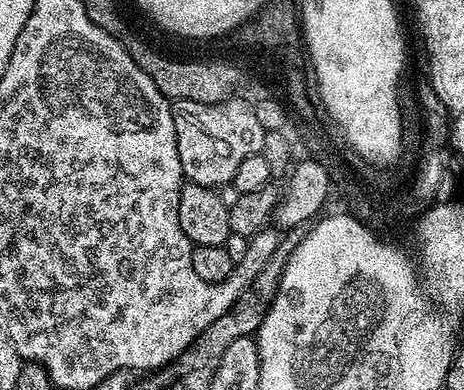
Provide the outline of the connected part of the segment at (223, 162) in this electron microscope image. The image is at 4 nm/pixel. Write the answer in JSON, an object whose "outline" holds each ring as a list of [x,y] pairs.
{"outline":[[[182,102],[173,113],[175,140],[182,175],[189,182],[214,188],[228,187],[247,156],[260,154],[266,131],[253,108],[235,102],[224,106],[199,106]]]}

